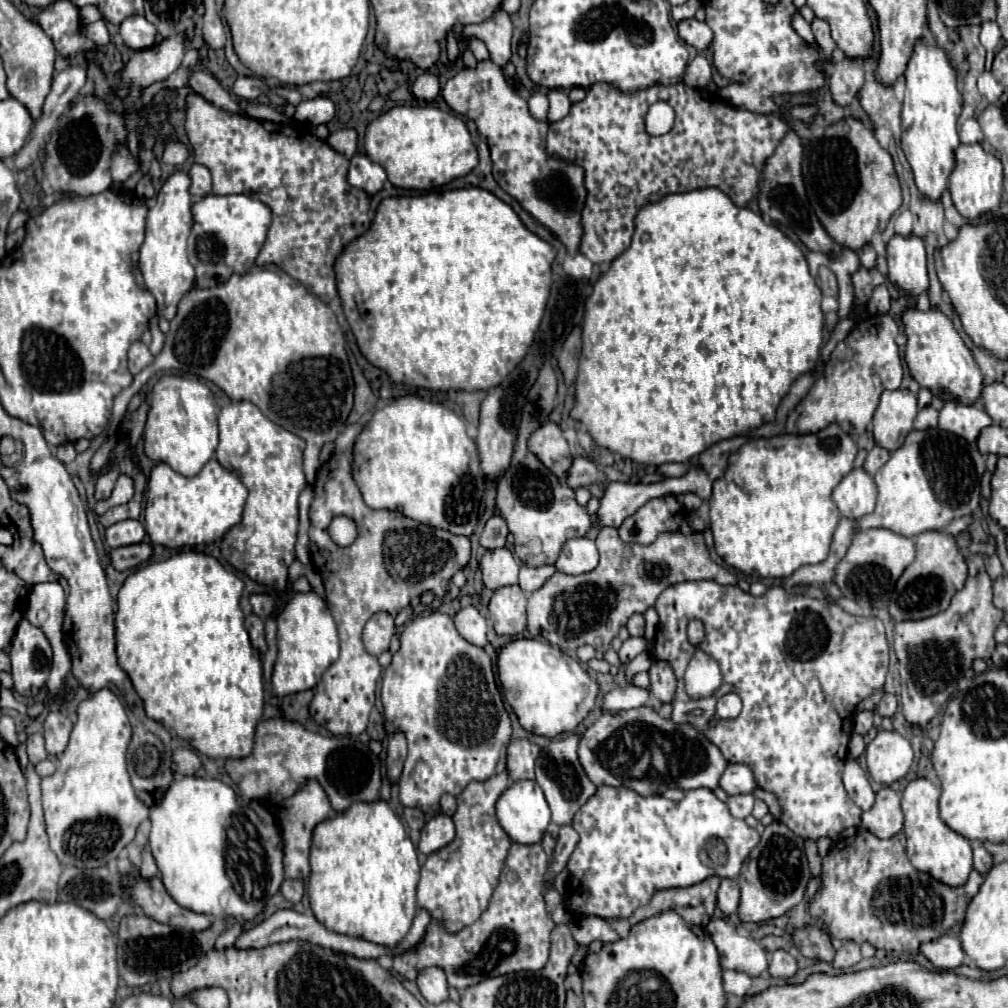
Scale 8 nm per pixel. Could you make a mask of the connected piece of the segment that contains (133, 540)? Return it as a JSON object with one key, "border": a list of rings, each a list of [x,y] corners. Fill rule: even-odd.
{"border":[[[122,520],[106,528],[106,544],[110,548],[138,544],[142,542],[144,536],[146,536],[146,530],[138,520]]]}

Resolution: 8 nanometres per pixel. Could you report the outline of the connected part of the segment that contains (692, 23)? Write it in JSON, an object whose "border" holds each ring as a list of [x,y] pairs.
{"border":[[[696,18],[682,20],[678,24],[678,34],[680,34],[680,38],[686,44],[694,46],[698,52],[706,50],[712,44],[712,30],[710,30],[710,26],[706,22],[696,20]]]}

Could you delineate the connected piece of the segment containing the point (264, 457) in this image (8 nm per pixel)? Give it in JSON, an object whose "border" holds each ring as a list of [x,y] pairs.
{"border":[[[234,402],[222,408],[218,426],[220,442],[216,458],[250,490],[242,520],[222,536],[220,552],[230,566],[244,572],[248,578],[282,592],[288,580],[288,566],[296,558],[298,496],[306,488],[302,470],[304,440],[270,422],[252,402]]]}

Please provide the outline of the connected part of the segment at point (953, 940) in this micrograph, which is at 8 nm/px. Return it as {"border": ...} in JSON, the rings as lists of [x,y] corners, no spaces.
{"border":[[[940,936],[936,940],[920,944],[920,952],[936,966],[942,970],[950,970],[960,966],[964,960],[964,950],[960,946],[958,936]]]}

